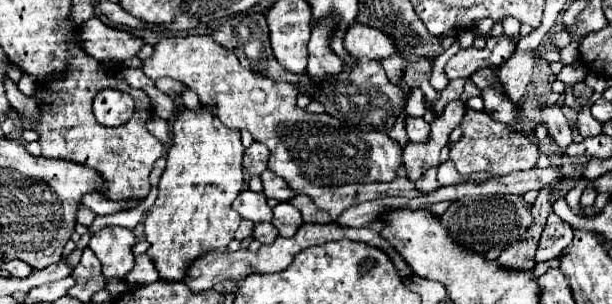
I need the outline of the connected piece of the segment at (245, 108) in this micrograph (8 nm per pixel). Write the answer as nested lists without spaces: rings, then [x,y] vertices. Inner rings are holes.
[[[169,36],[161,38],[155,44],[155,52],[151,58],[141,62],[141,70],[151,80],[161,76],[169,76],[173,80],[183,82],[187,88],[195,90],[201,104],[213,108],[219,120],[231,130],[249,130],[255,142],[265,144],[271,150],[269,170],[277,172],[295,192],[307,194],[321,210],[329,212],[331,220],[335,220],[345,208],[355,204],[355,194],[359,186],[369,182],[391,182],[397,176],[397,168],[401,166],[401,146],[391,140],[387,134],[371,130],[363,132],[351,126],[341,124],[337,118],[329,114],[309,114],[297,106],[297,86],[287,82],[273,82],[269,78],[257,76],[251,70],[243,68],[233,52],[219,46],[211,36]]]

